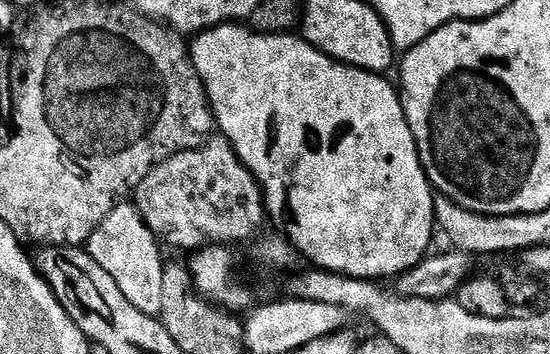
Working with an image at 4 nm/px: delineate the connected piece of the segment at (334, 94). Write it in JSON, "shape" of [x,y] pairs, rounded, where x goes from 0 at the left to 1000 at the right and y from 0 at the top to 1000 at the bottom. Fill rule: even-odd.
{"shape":[[[405,65],[400,76],[384,76],[367,88],[347,113],[349,169],[371,232],[378,280],[385,288],[385,316],[393,325],[393,356],[405,390],[416,393],[424,421],[455,489],[471,511],[480,537],[484,596],[502,630],[509,630],[515,661],[540,712],[545,709],[567,737],[565,751],[584,766],[605,766],[645,788],[705,794],[725,782],[775,729],[785,686],[785,653],[793,638],[793,551],[784,511],[775,500],[767,455],[760,444],[760,421],[753,398],[753,376],[745,376],[745,353],[735,316],[735,282],[722,249],[704,234],[696,209],[680,201],[660,201],[602,167],[571,127],[564,127],[544,96],[478,99],[458,85],[451,71]]]}

